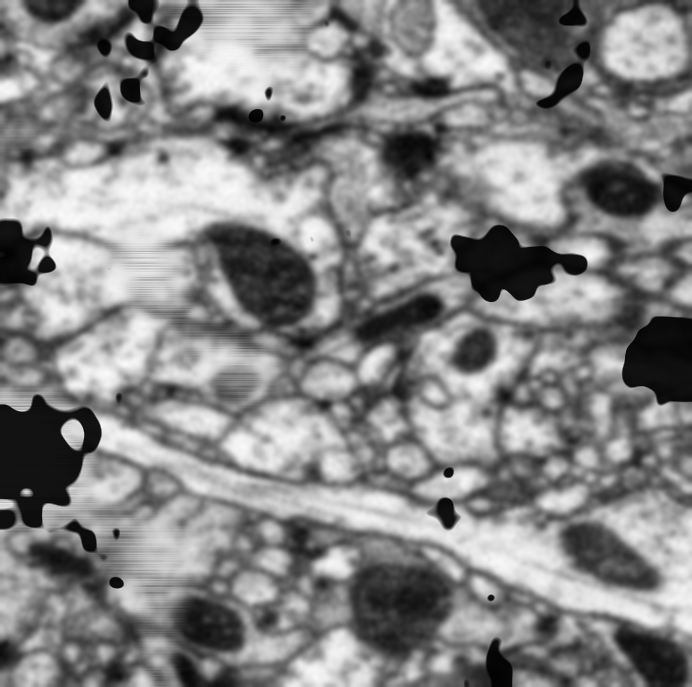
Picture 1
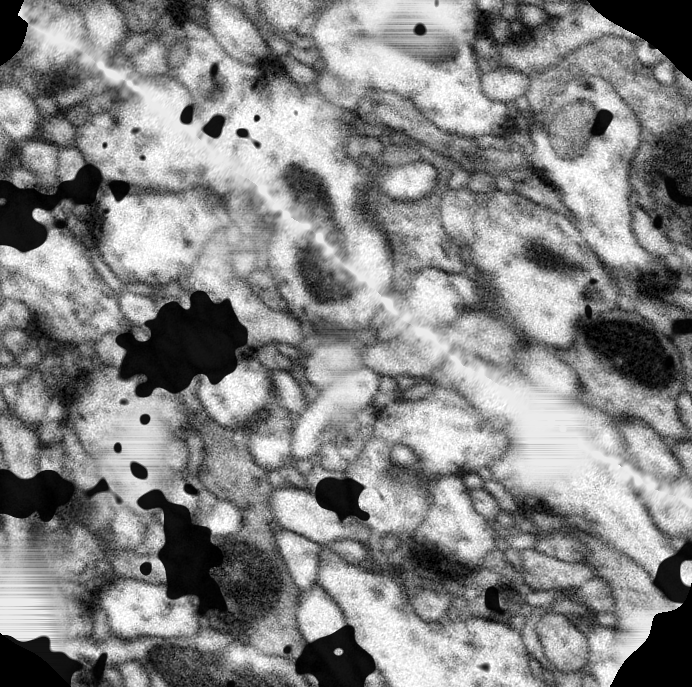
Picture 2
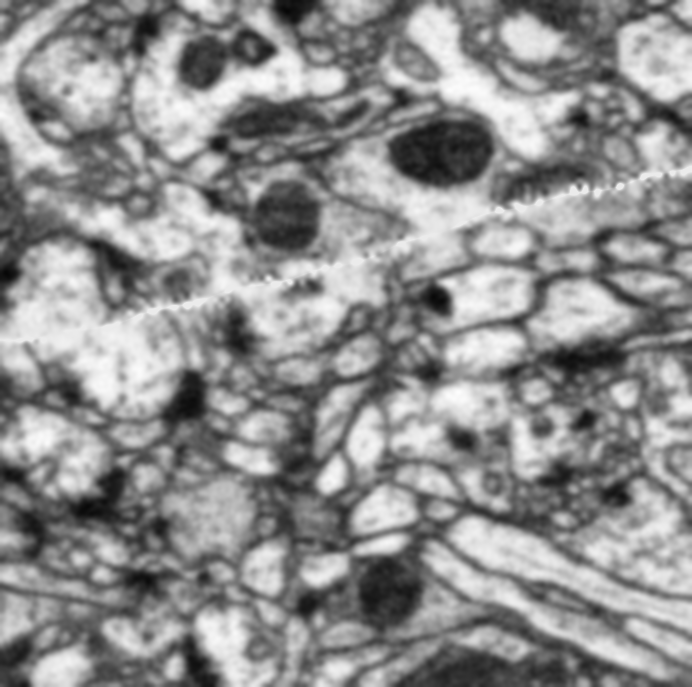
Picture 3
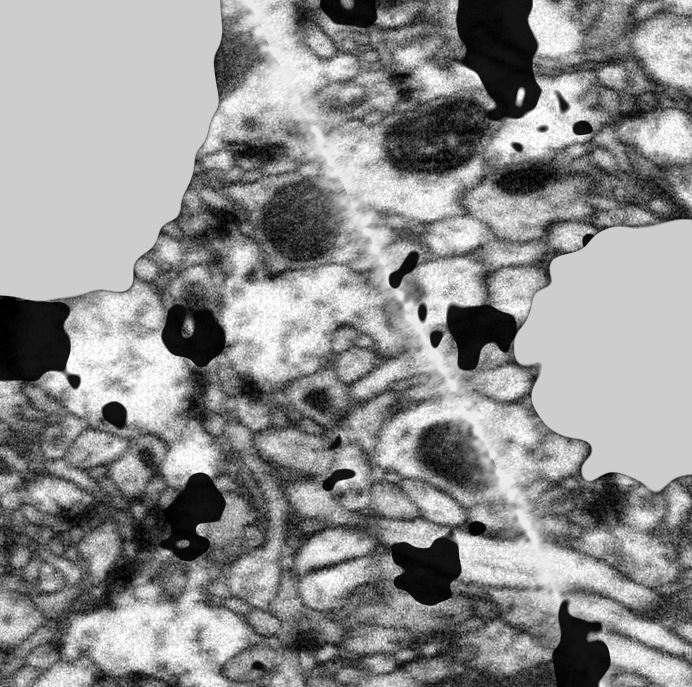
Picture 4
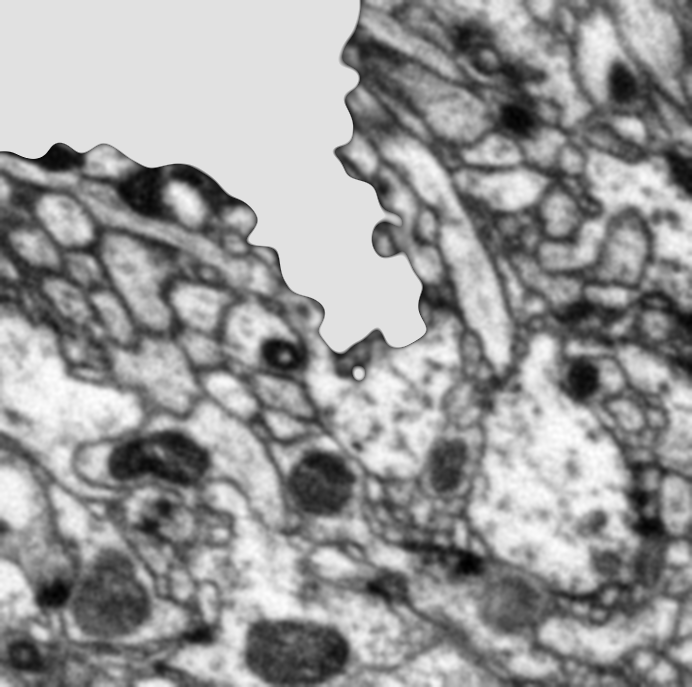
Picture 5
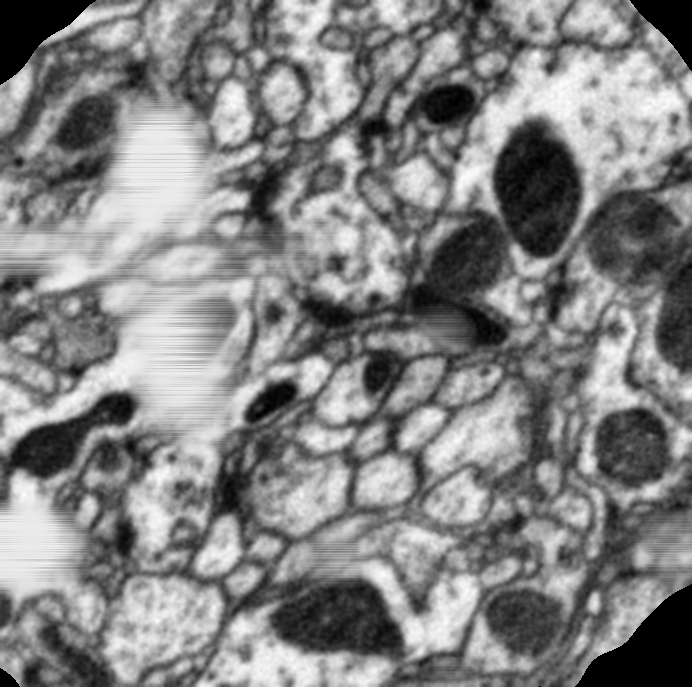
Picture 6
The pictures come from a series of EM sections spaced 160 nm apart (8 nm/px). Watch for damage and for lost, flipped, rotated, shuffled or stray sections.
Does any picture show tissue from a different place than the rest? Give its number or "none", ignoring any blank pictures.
none

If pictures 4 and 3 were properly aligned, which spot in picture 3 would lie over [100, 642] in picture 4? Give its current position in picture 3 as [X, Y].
[106, 631]

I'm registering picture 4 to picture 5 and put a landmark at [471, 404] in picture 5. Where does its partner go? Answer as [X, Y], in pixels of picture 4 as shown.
[212, 371]

